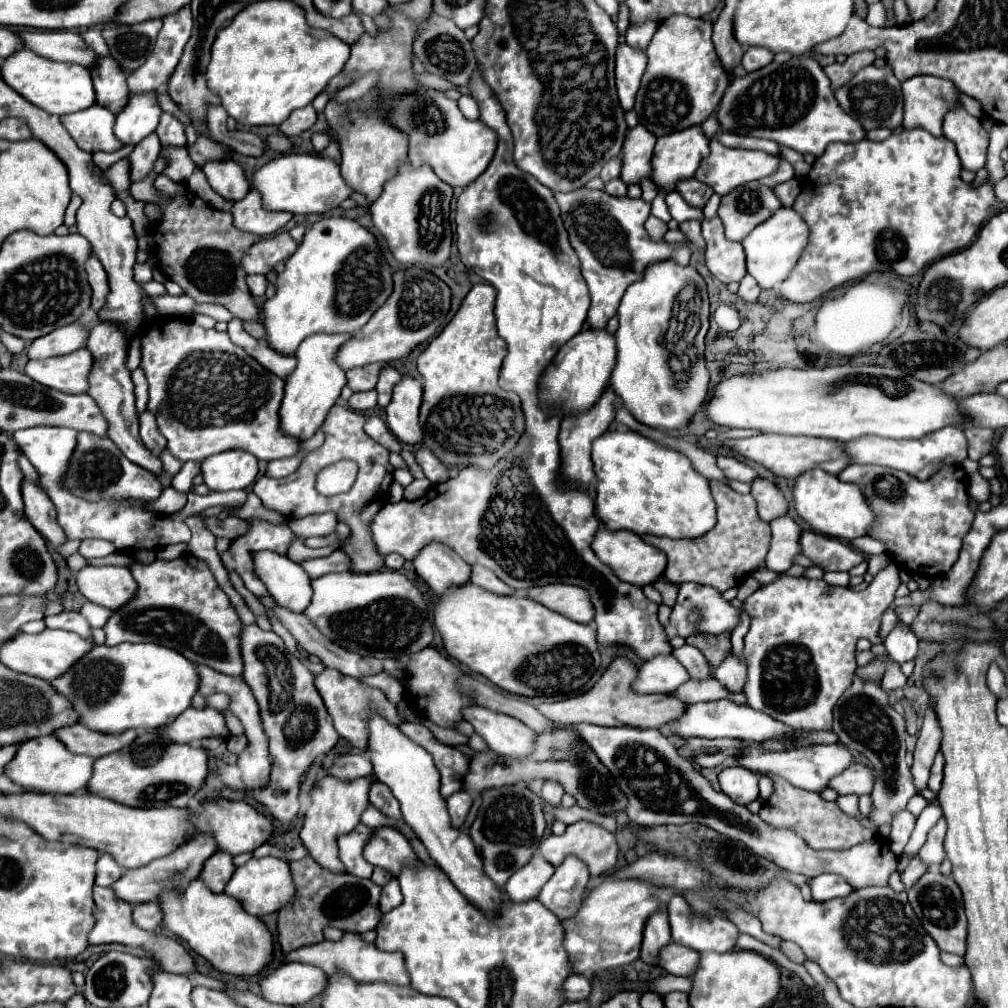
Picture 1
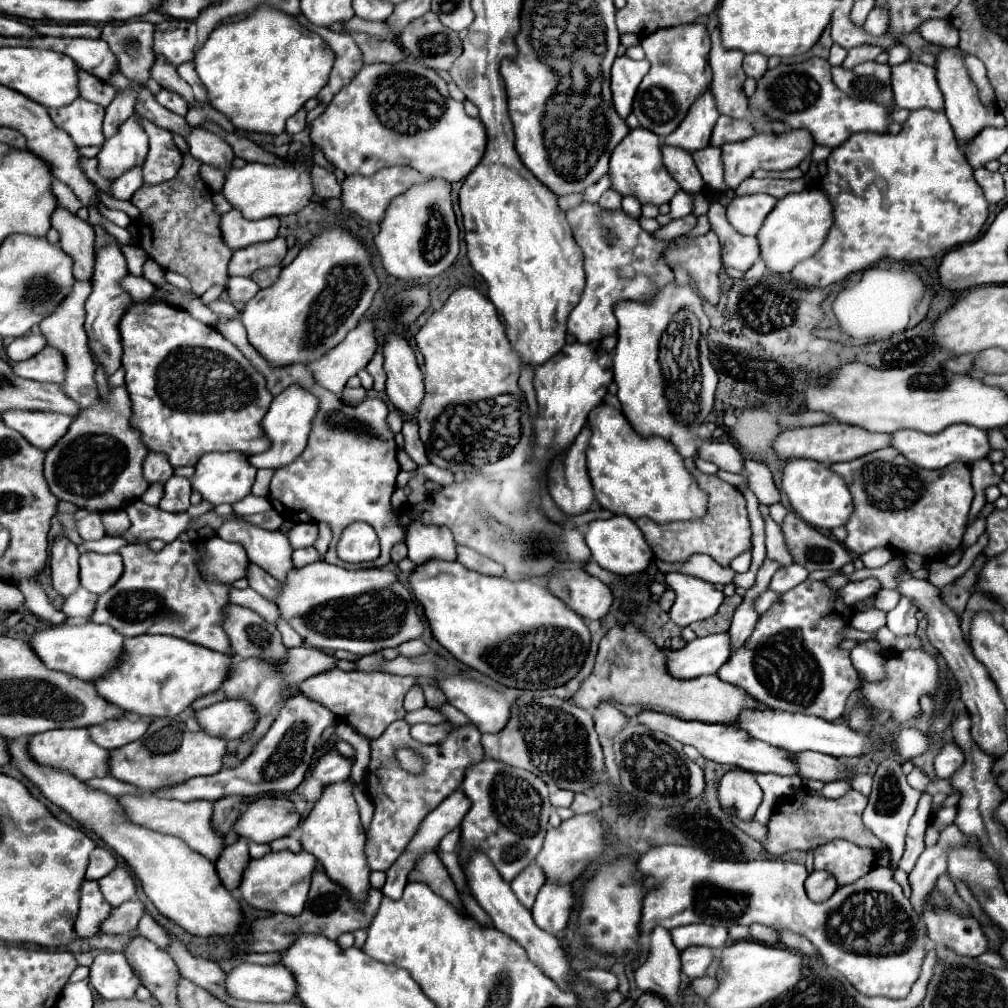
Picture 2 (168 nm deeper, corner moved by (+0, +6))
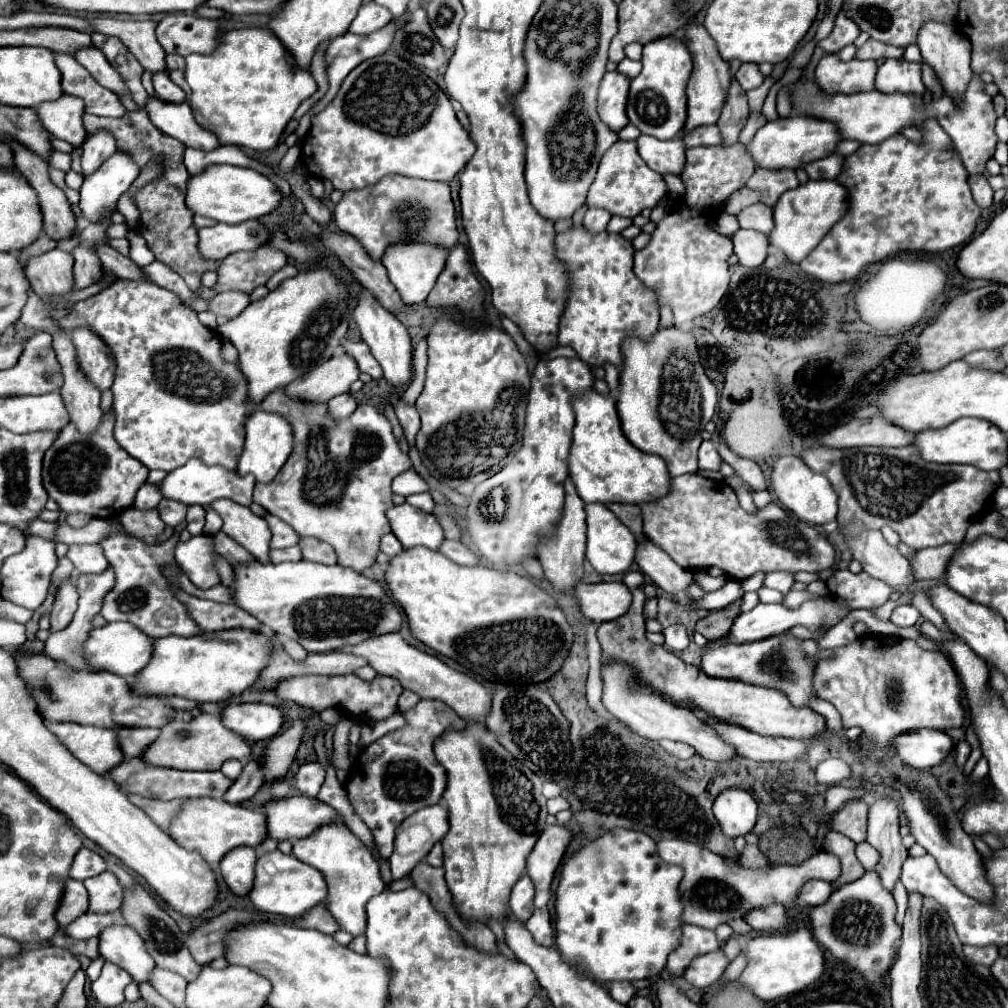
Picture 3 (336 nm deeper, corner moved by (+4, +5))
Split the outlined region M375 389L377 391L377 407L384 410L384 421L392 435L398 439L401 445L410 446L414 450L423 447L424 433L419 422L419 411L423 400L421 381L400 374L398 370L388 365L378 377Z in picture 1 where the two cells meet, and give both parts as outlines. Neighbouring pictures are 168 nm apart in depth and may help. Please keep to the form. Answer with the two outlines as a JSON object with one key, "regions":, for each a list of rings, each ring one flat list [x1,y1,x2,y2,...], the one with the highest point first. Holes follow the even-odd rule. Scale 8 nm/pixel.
{"regions":[[[387,366,385,370,382,370,380,377,378,377,378,383,375,386,377,391,377,407,379,409,386,409,388,403,390,403,393,388,402,381,403,374,400,374,398,370,391,366]],[[403,375,402,381,393,388,391,401,384,410,384,421,392,435,401,445,414,450,424,446,424,433,419,422,422,400,421,381]]]}

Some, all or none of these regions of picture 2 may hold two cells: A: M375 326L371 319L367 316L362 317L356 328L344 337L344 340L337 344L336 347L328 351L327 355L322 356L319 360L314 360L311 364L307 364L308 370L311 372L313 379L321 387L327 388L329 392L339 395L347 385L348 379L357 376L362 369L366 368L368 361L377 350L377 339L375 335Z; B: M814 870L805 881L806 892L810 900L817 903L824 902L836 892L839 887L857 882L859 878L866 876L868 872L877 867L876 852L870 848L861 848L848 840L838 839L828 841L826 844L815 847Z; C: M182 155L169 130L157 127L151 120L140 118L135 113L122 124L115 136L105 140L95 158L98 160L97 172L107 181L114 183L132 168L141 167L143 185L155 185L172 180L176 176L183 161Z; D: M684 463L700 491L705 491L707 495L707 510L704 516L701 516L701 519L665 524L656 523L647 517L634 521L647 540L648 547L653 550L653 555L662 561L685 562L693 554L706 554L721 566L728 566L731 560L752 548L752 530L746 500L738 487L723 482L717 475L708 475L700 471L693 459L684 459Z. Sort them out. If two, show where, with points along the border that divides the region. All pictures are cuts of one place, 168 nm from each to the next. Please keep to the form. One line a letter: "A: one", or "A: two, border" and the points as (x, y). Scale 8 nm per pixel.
A: one
B: two, border (815, 870), (827, 871), (838, 887)
C: two, border (140, 118), (138, 120), (139, 125), (148, 139), (147, 154), (141, 166)
D: one

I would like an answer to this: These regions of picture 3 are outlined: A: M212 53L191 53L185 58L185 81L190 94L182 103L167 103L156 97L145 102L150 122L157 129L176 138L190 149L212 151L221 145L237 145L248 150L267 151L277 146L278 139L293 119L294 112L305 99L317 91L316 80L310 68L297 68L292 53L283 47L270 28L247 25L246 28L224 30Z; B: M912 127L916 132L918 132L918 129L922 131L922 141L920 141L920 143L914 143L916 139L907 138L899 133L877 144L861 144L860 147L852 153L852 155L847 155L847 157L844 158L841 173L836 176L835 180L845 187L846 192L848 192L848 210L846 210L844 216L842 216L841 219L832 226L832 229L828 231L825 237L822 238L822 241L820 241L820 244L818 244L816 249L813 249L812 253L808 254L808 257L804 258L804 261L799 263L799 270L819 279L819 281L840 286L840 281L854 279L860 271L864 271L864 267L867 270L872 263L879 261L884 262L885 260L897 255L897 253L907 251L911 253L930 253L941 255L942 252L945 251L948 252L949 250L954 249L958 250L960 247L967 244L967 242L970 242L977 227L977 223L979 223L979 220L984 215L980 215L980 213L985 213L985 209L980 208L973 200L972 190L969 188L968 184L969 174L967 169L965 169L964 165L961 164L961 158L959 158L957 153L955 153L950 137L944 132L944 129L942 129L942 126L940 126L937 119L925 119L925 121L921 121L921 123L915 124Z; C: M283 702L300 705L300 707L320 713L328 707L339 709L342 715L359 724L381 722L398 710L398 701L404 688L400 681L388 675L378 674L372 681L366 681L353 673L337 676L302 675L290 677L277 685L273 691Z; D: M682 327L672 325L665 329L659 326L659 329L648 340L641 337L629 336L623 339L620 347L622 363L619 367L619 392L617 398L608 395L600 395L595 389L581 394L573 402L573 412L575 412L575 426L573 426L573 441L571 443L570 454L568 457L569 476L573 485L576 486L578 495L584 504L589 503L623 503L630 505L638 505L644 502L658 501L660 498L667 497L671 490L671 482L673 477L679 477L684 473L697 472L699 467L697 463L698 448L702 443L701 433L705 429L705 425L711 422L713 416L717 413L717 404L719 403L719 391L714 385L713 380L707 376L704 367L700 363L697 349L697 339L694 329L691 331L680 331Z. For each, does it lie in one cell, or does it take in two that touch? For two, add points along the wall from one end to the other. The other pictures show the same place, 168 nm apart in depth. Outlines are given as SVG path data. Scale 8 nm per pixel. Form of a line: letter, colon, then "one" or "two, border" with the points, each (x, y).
A: two, border (186, 99), (193, 118), (201, 126), (211, 130), (221, 144)
B: one
C: one
D: two, border (615, 398), (614, 406), (622, 432), (642, 451), (657, 454), (665, 462), (672, 477)

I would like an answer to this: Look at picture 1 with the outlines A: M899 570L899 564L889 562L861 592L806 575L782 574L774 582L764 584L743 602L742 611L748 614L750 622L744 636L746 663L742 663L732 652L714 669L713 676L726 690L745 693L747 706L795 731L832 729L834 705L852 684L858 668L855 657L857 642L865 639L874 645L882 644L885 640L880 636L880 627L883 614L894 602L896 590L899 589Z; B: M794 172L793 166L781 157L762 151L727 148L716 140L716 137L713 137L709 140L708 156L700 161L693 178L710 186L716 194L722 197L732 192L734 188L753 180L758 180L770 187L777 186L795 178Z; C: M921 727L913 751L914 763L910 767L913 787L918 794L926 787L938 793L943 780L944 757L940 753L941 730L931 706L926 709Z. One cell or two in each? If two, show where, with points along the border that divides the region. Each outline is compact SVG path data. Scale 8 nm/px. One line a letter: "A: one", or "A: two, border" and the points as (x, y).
A: two, border (746, 662), (746, 680), (743, 692)
B: two, border (781, 158), (774, 171), (759, 180)
C: two, border (939, 751), (934, 755), (929, 768), (927, 786)

